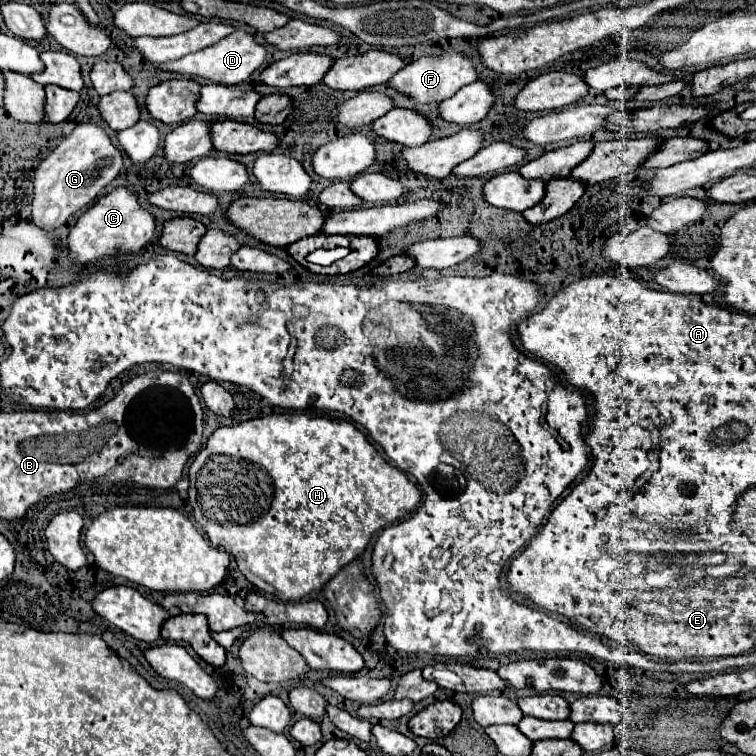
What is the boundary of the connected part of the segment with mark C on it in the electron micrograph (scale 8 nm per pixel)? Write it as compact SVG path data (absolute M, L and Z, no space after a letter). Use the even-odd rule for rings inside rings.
M119 186L107 196L99 198L85 214L79 216L77 224L71 228L69 234L69 248L71 260L89 264L103 256L113 256L117 248L121 254L139 252L155 234L155 216L139 204L139 192L127 186Z

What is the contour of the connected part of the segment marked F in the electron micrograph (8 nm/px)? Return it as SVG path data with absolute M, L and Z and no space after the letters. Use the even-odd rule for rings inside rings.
M443 50L443 54L439 56L421 56L419 60L409 62L403 70L399 70L389 80L389 84L399 92L415 98L421 104L431 104L431 102L443 102L451 98L459 88L475 82L477 78L479 78L479 72L465 54L457 50L447 50L447 52Z

